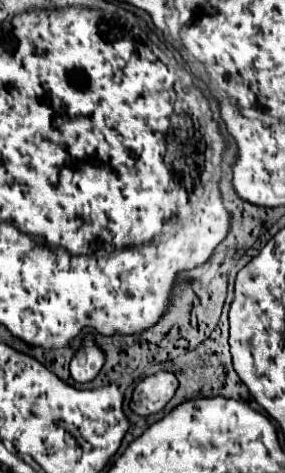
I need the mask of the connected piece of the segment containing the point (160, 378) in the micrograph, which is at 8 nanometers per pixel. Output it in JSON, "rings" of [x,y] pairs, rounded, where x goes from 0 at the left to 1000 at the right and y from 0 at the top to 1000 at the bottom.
{"rings":[[[558,784],[509,797],[467,827],[453,865],[481,877],[558,873],[621,827],[621,801],[600,784]]]}

